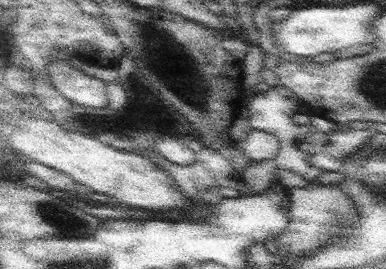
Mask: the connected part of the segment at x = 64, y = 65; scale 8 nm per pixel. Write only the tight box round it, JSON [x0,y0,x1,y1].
[46,58,109,108]

